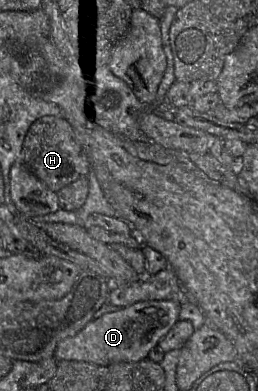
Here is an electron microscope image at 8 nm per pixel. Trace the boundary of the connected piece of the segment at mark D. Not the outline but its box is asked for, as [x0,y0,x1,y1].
[54,300,181,366]

